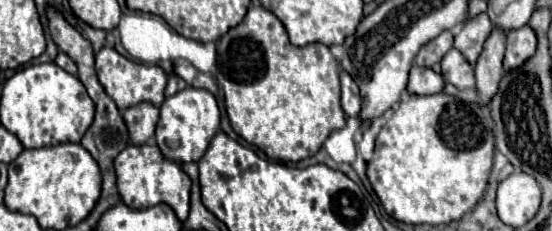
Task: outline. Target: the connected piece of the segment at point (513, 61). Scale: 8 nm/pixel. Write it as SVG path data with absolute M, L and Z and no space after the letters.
M528 25L520 29L512 29L506 33L506 55L504 55L504 69L516 69L524 65L528 57L536 51L536 33Z

